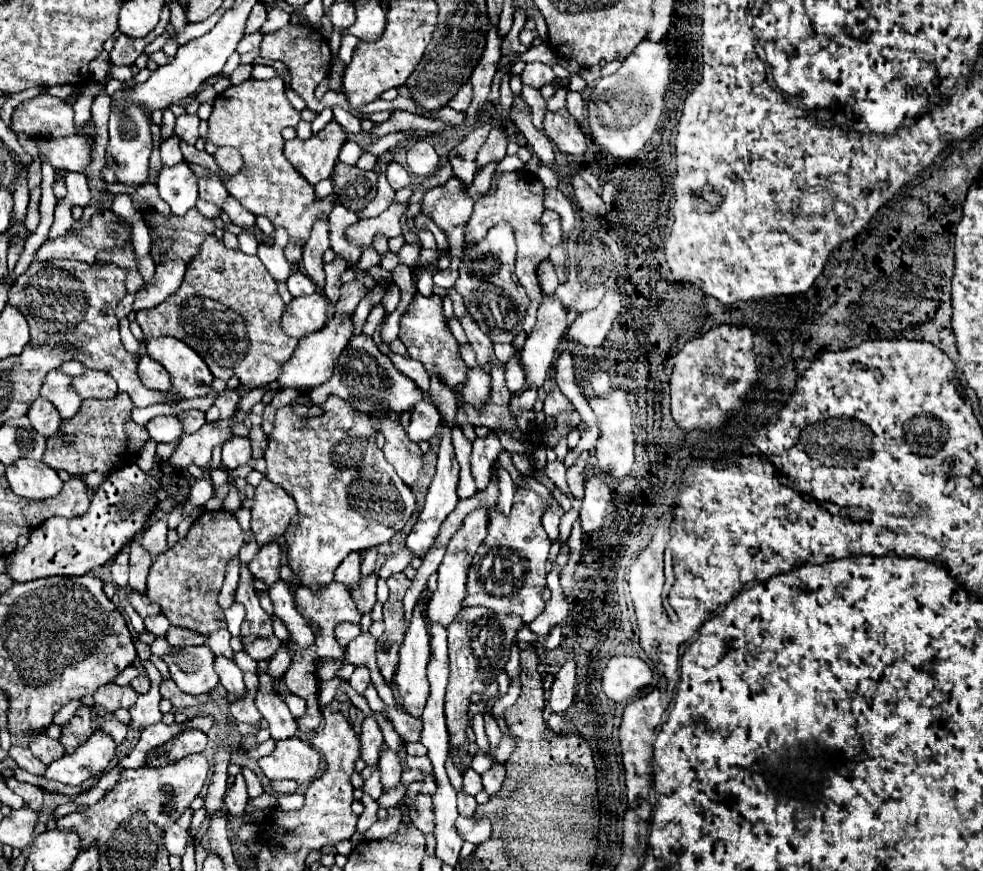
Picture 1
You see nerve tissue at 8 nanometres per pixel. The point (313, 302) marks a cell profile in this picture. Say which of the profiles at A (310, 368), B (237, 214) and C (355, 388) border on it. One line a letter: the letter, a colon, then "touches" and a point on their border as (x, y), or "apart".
A: touches (316, 331)
B: apart
C: apart

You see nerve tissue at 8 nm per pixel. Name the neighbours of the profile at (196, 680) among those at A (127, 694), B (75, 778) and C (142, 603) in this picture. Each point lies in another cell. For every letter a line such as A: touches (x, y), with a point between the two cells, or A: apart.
A: apart
B: apart
C: apart

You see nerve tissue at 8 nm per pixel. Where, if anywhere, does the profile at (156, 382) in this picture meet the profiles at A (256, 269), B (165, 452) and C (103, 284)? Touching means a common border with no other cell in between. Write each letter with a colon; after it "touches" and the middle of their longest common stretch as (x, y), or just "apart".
A: apart
B: apart
C: touches (143, 383)

